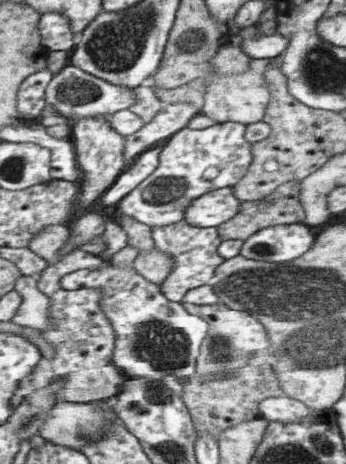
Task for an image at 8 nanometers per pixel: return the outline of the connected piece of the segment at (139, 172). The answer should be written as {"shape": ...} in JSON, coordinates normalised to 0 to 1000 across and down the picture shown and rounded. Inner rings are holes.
{"shape":[[[462,310],[462,315],[451,315],[451,319],[439,319],[439,323],[416,328],[416,332],[405,332],[405,336],[393,341],[393,349],[387,349],[382,358],[370,358],[364,371],[353,371],[347,384],[301,414],[301,431],[289,431],[289,440],[295,440],[295,444],[329,444],[329,440],[347,435],[370,414],[382,414],[387,405],[399,405],[399,397],[405,397],[410,388],[422,388],[422,384],[457,362],[457,353],[462,353],[457,332],[468,328],[474,315],[480,315],[480,310]]]}

